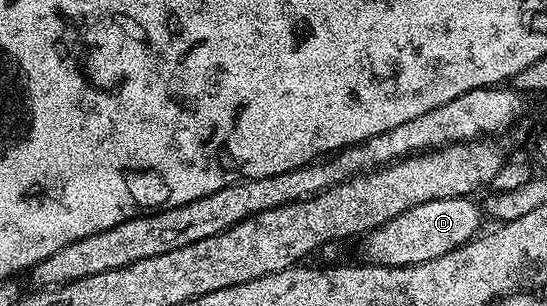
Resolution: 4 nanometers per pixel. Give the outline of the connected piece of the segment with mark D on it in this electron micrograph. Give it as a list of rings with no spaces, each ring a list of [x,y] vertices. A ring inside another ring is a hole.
[[[472,197],[427,200],[427,204],[419,204],[407,212],[395,216],[395,220],[387,220],[387,224],[364,235],[362,242],[365,243],[361,246],[362,252],[365,253],[364,261],[370,266],[414,266],[423,264],[427,260],[435,260],[439,256],[447,256],[447,252],[460,246],[466,246],[471,239],[478,237],[479,231],[482,229],[480,226],[483,210],[478,203],[476,206],[473,201]]]

